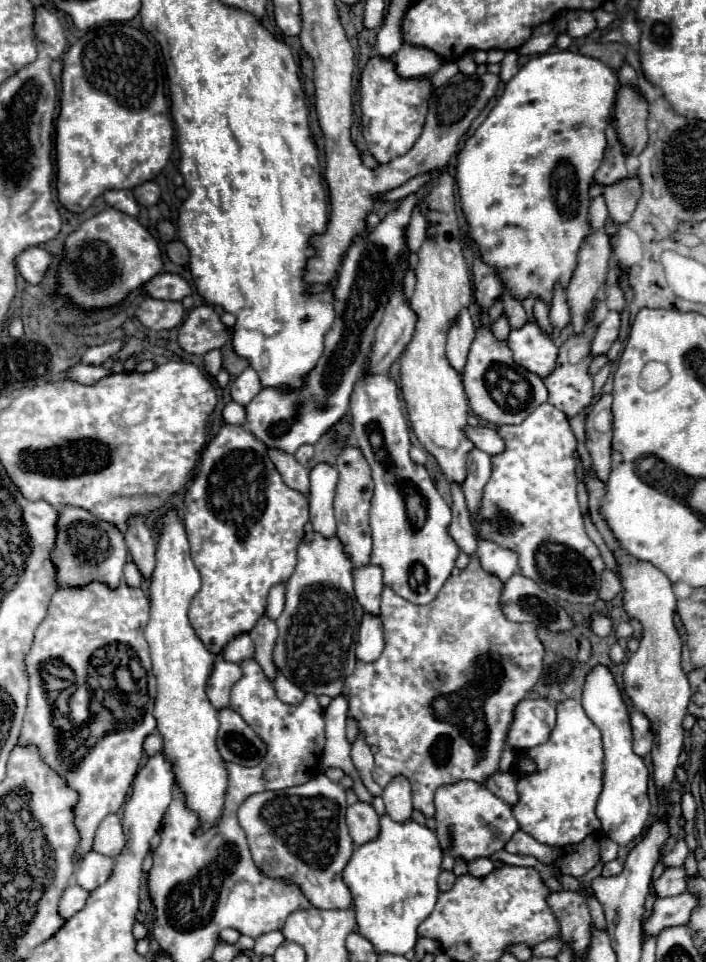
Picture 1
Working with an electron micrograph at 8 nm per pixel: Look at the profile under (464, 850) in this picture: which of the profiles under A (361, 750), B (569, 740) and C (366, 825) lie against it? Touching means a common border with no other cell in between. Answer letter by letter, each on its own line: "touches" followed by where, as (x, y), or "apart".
A: apart
B: touches (515, 818)
C: apart

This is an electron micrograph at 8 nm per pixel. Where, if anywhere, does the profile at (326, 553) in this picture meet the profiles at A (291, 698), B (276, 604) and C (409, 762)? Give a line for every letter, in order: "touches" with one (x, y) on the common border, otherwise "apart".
A: touches (292, 682)
B: touches (284, 601)
C: touches (348, 676)

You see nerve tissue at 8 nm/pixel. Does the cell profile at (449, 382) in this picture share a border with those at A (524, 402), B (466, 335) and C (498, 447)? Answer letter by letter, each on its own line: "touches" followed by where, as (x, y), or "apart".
A: touches (463, 392)
B: touches (446, 341)
C: touches (469, 437)

